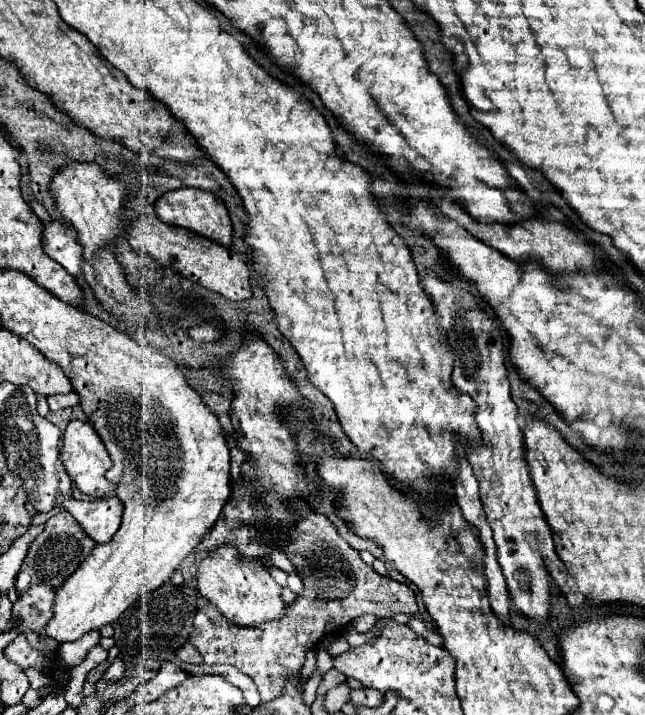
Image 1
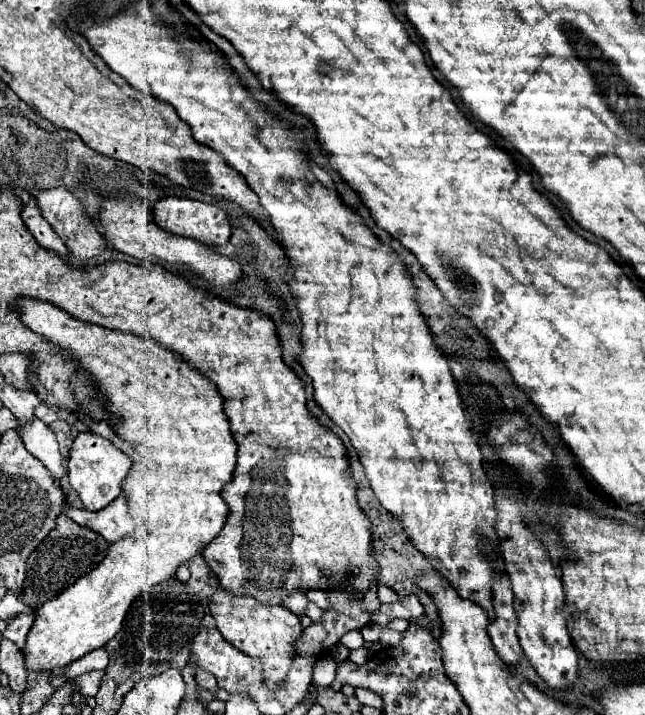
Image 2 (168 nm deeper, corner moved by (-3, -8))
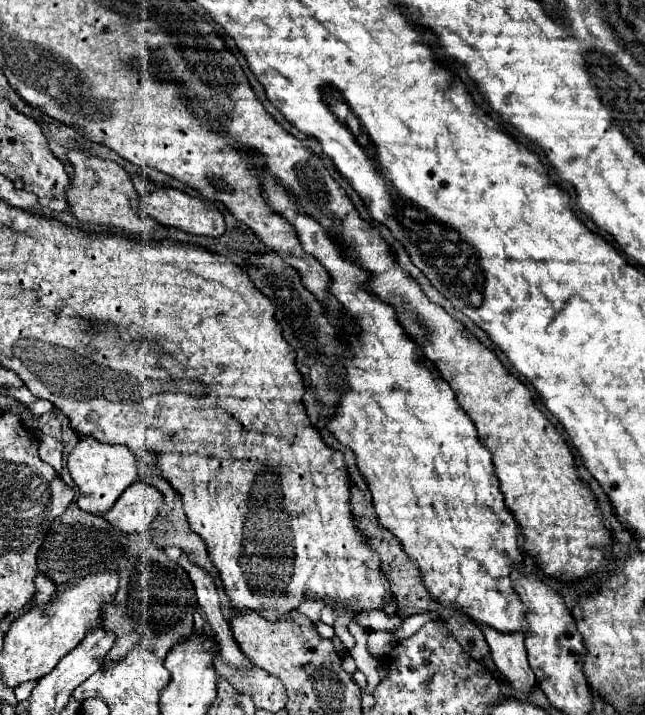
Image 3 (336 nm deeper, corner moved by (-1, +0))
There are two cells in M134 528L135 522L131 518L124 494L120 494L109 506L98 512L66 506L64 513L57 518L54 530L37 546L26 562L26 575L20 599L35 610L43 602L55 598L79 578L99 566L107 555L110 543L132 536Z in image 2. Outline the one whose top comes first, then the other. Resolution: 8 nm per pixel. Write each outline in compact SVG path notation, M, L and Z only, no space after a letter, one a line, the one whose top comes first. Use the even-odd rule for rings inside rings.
M120 494L109 506L98 510L98 512L68 505L64 508L64 513L79 526L85 526L85 528L91 528L91 530L98 532L109 543L119 542L134 533L135 522L131 518L124 494Z
M65 513L57 518L54 530L37 546L26 562L26 575L20 599L28 607L37 609L40 604L55 598L79 578L86 576L99 566L109 549L110 543L98 532L79 526Z

